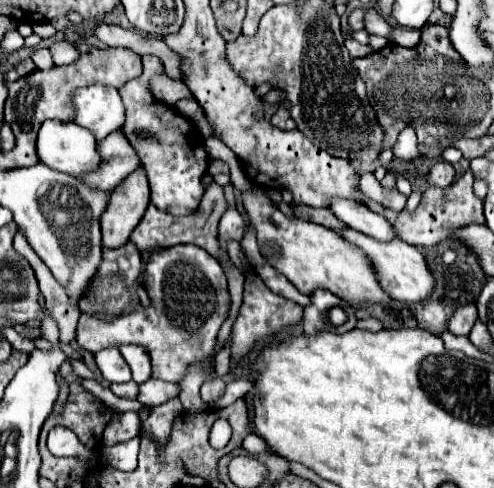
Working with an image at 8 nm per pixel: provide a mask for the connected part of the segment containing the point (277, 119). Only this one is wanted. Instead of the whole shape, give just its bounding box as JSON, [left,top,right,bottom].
[270,106,296,130]

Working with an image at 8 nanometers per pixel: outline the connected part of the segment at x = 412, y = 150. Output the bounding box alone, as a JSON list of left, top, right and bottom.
[392,126,420,162]

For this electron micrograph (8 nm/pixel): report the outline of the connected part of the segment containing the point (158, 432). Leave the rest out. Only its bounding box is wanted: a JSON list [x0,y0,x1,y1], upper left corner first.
[142,398,184,448]

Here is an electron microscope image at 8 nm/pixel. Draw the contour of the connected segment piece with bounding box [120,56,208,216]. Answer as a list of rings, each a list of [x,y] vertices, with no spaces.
[[[142,56],[142,62],[142,76],[130,80],[120,88],[120,96],[126,106],[126,124],[122,130],[132,142],[132,146],[138,150],[140,162],[150,182],[152,204],[158,210],[170,212],[172,216],[186,216],[196,212],[202,200],[202,176],[208,170],[208,154],[202,146],[204,142],[200,134],[192,128],[194,124],[182,114],[170,110],[164,102],[156,100],[148,88],[148,80],[154,74],[164,72],[162,60],[156,56]]]

